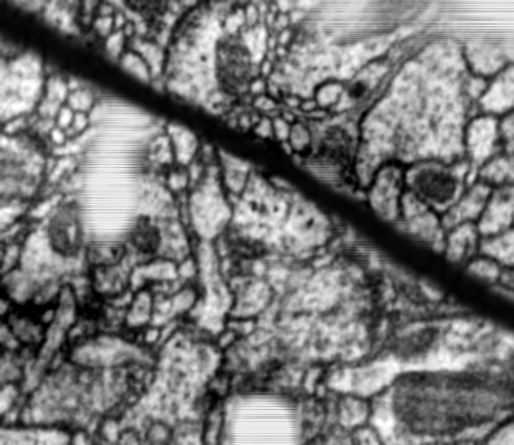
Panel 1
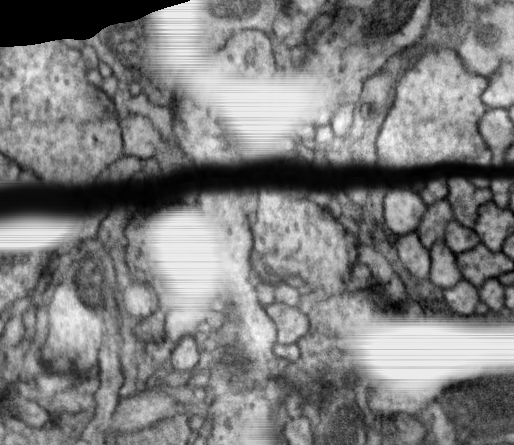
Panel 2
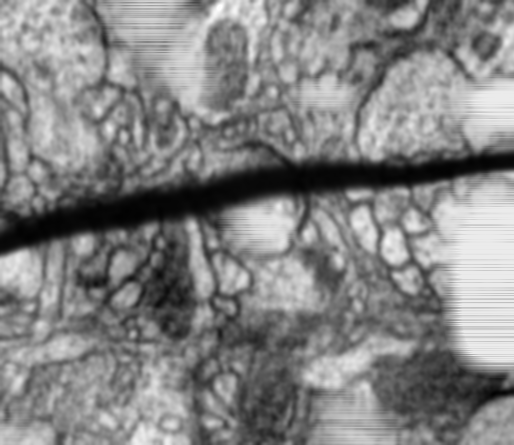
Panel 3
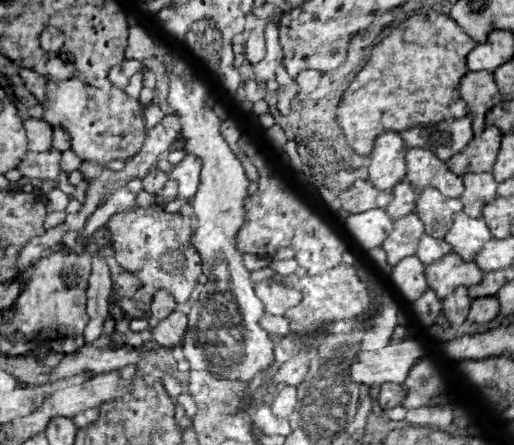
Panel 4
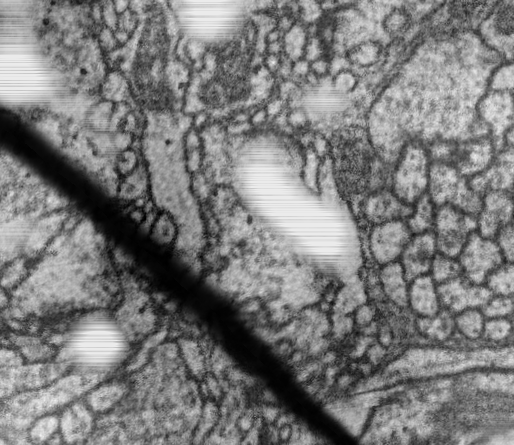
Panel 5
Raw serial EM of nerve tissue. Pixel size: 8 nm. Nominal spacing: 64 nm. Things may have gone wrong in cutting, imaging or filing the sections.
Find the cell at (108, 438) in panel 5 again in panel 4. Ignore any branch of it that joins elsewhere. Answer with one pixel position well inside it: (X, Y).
(130, 438)

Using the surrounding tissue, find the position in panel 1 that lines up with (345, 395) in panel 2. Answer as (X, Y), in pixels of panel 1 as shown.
(292, 374)

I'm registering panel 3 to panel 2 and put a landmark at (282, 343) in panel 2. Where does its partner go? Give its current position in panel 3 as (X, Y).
(222, 296)

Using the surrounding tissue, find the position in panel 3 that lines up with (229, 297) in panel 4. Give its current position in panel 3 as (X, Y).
(185, 267)

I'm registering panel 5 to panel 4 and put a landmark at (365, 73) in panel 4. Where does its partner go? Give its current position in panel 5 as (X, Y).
(396, 79)

